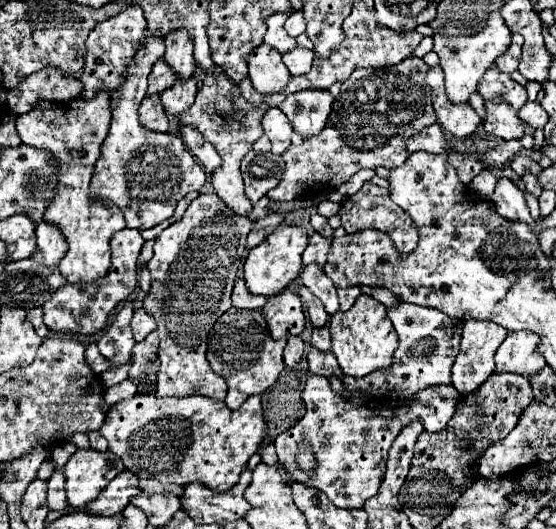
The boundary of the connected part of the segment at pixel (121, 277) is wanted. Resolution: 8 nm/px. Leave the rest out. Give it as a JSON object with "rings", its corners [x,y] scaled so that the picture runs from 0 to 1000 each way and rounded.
{"rings":[[[219,433],[216,440],[209,440],[198,456],[201,463],[201,501],[198,512],[187,527],[180,527],[176,535],[165,539],[115,539],[108,543],[94,565],[86,565],[76,577],[79,588],[79,611],[86,622],[94,626],[129,626],[129,629],[173,629],[176,622],[183,622],[191,614],[194,595],[201,592],[201,584],[230,565],[230,558],[241,550],[245,535],[248,535],[248,482],[252,471],[259,463],[259,452],[252,444],[248,433]]]}

